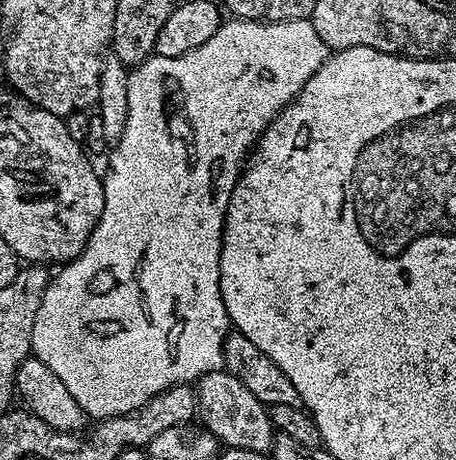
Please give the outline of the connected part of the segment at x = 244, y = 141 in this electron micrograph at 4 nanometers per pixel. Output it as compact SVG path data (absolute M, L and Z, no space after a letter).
M229 19L222 23L219 31L215 31L215 35L211 35L211 39L207 39L207 43L195 47L195 51L187 51L187 55L175 55L174 57L150 55L130 72L129 82L127 83L127 123L123 127L123 135L112 146L113 154L109 157L109 170L103 173L103 184L105 186L103 215L99 215L97 226L91 231L84 251L75 260L64 262L58 268L61 270L52 274L47 291L43 291L43 303L39 303L39 315L35 315L35 331L33 332L32 356L38 357L43 363L47 363L47 367L51 367L51 371L55 371L55 375L59 375L59 379L63 379L67 391L71 391L71 395L75 395L75 403L79 403L79 407L83 407L83 411L90 418L126 417L127 414L134 413L137 409L148 405L152 397L167 392L171 387L196 382L197 378L207 375L211 371L219 371L225 368L223 343L225 337L231 331L231 322L227 315L227 307L223 307L223 299L219 291L219 259L221 258L221 236L225 226L227 203L231 199L231 191L235 187L237 178L241 176L242 168L253 146L261 138L262 131L277 118L284 105L290 105L293 102L293 97L299 95L299 91L305 86L307 79L311 79L311 75L315 75L315 71L319 71L319 67L325 62L325 58L329 56L330 52L330 49L323 43L323 39L319 39L319 31L315 31L312 20L309 19L304 21L242 21L240 19Z

